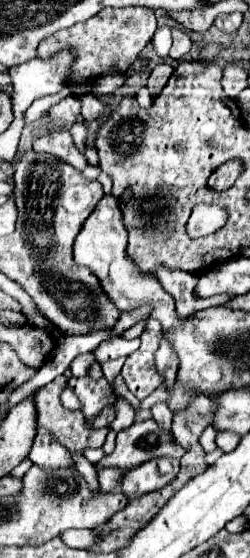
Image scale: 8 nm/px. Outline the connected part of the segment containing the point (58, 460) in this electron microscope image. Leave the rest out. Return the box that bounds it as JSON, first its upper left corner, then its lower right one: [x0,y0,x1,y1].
[28,428,76,470]

